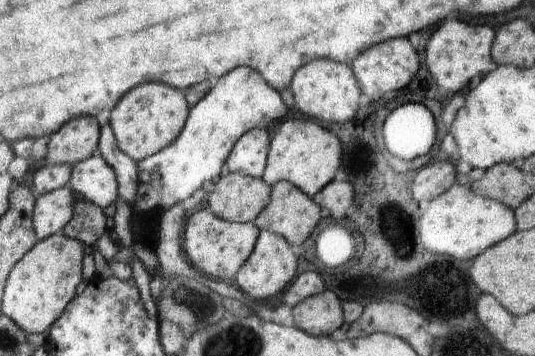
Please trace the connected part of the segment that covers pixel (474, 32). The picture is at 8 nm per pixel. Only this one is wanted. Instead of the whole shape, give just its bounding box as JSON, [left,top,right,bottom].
[425,20,496,92]

